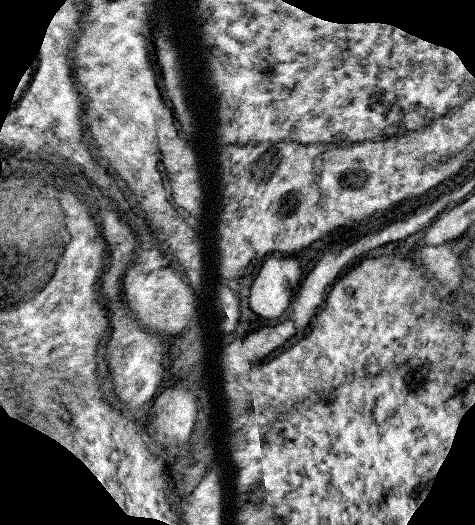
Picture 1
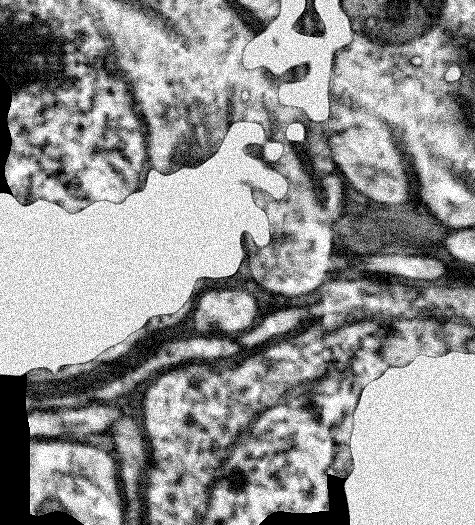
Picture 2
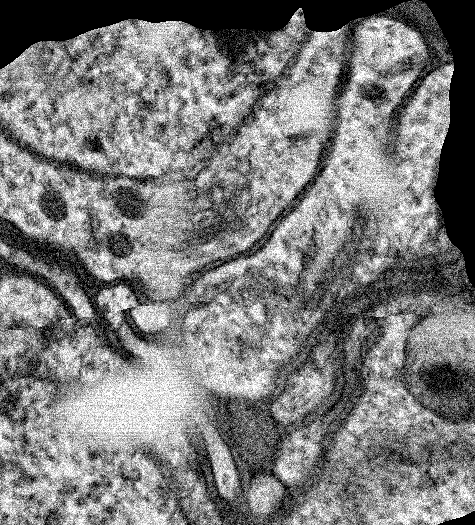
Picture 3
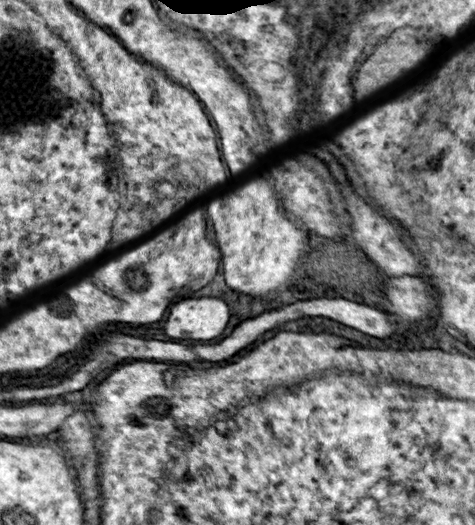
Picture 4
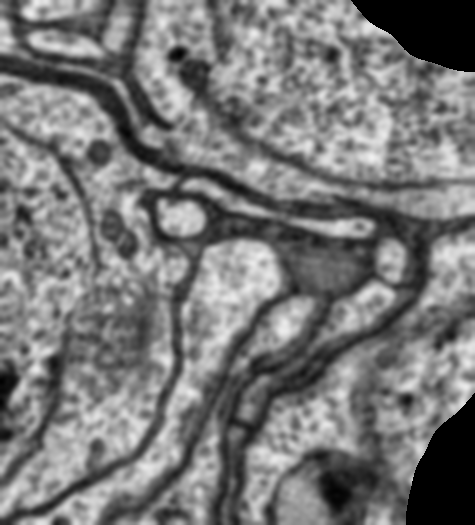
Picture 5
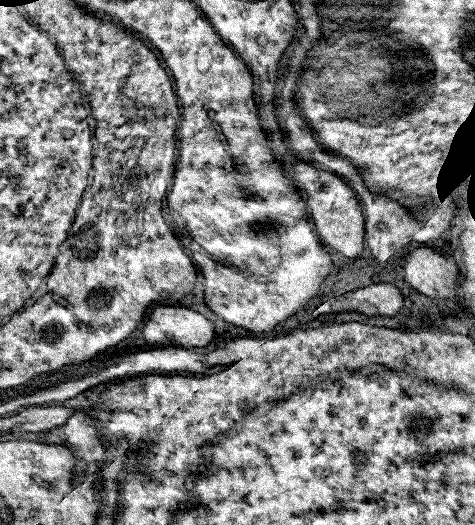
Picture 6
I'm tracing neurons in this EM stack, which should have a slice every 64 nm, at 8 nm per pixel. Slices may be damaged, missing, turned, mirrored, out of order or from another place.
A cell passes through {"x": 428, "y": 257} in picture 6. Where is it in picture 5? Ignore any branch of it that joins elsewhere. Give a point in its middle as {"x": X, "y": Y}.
{"x": 390, "y": 259}

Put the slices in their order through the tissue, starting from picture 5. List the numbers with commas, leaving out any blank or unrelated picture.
5, 4, 3, 2, 1, 6

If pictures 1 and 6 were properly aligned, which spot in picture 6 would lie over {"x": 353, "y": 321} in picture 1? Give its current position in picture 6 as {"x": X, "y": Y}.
{"x": 165, "y": 405}

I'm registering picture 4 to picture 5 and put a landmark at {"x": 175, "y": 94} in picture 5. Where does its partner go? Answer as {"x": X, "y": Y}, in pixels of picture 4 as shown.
{"x": 138, "y": 386}

